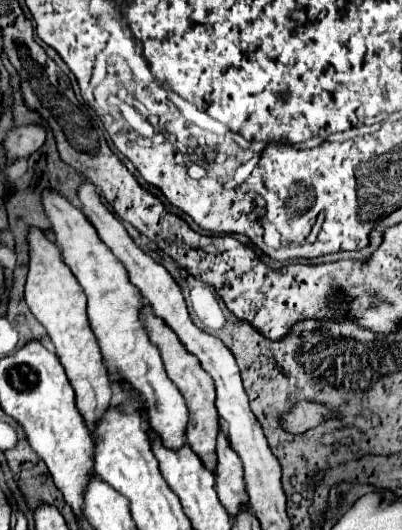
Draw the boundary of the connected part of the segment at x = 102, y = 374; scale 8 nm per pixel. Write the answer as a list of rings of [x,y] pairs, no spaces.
[[[30,228],[28,232],[28,276],[24,286],[24,300],[36,320],[46,328],[50,340],[54,342],[56,354],[60,356],[62,366],[66,368],[66,376],[76,392],[76,406],[84,416],[88,430],[92,434],[92,426],[96,418],[108,408],[112,398],[112,382],[108,378],[108,370],[104,366],[100,346],[96,336],[92,334],[86,318],[86,298],[76,282],[74,274],[64,264],[58,246],[46,238],[40,228]]]

